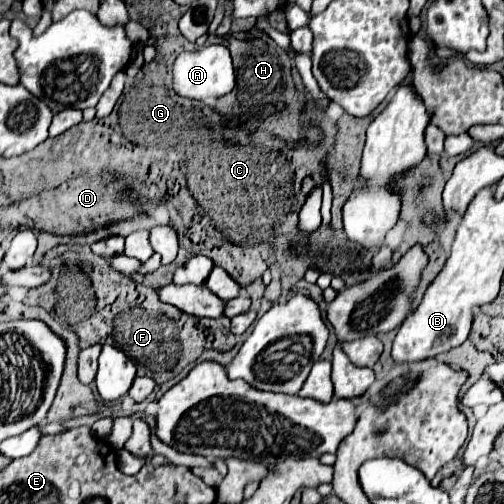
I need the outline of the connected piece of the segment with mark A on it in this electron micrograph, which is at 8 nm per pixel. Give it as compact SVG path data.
M220 42L220 44L202 46L196 52L182 52L174 62L172 84L174 84L176 94L184 98L192 98L192 100L208 100L214 96L228 94L236 84L236 76L234 76L232 58L226 44Z

